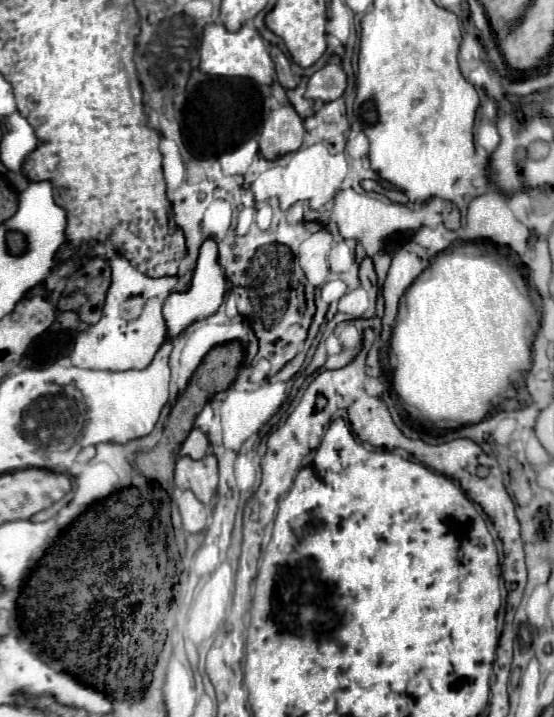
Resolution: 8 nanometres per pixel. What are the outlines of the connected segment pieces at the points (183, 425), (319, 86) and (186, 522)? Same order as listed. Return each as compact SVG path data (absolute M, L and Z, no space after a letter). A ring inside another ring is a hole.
M229 342L229 344L221 344L221 346L215 346L205 358L203 362L199 364L199 368L195 370L191 382L189 382L189 388L185 390L185 394L175 402L175 406L171 408L171 414L167 418L167 424L165 424L165 430L163 430L163 438L159 440L159 444L147 452L147 454L137 454L135 458L135 464L137 464L137 470L163 484L165 488L173 482L173 470L175 470L175 460L179 456L179 450L181 450L181 444L185 440L185 436L191 432L193 424L195 424L195 418L199 416L199 412L203 410L203 406L217 394L217 392L223 392L227 390L233 380L237 378L237 370L239 370L239 364L243 360L243 346L239 342Z
M327 64L309 78L305 96L311 100L331 102L345 92L345 86L347 86L347 76L343 68L337 64Z
M189 490L177 492L175 502L177 502L181 518L183 518L183 530L189 532L189 534L201 532L207 524L209 508L205 504L201 504L197 500L197 496L193 496L193 492L189 492Z

